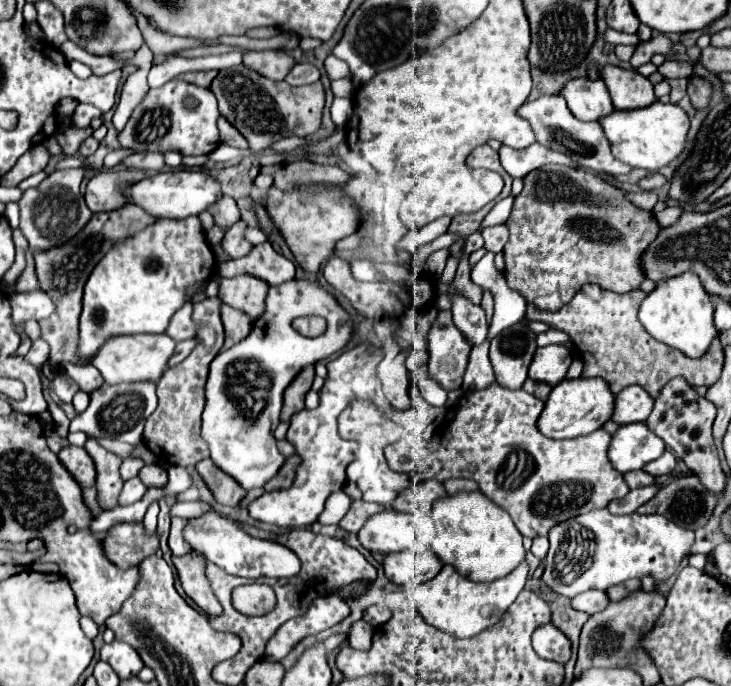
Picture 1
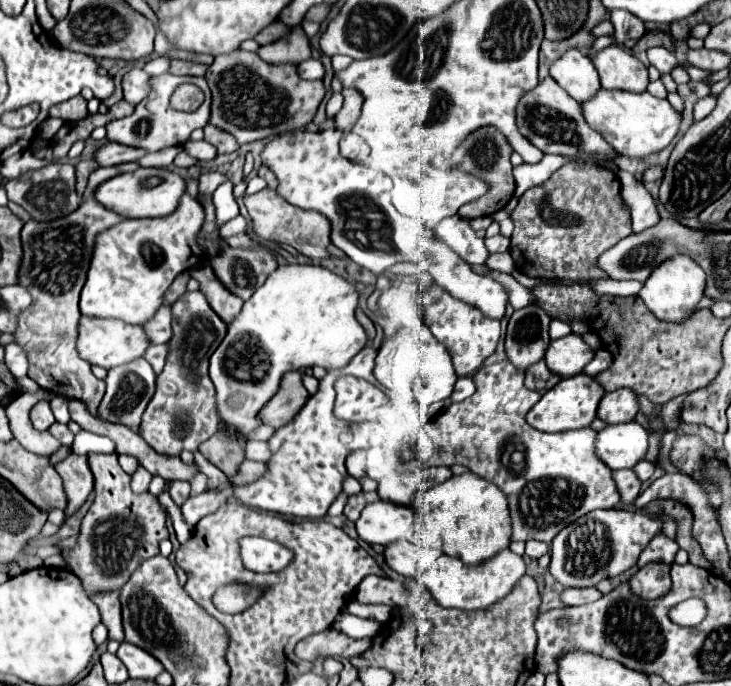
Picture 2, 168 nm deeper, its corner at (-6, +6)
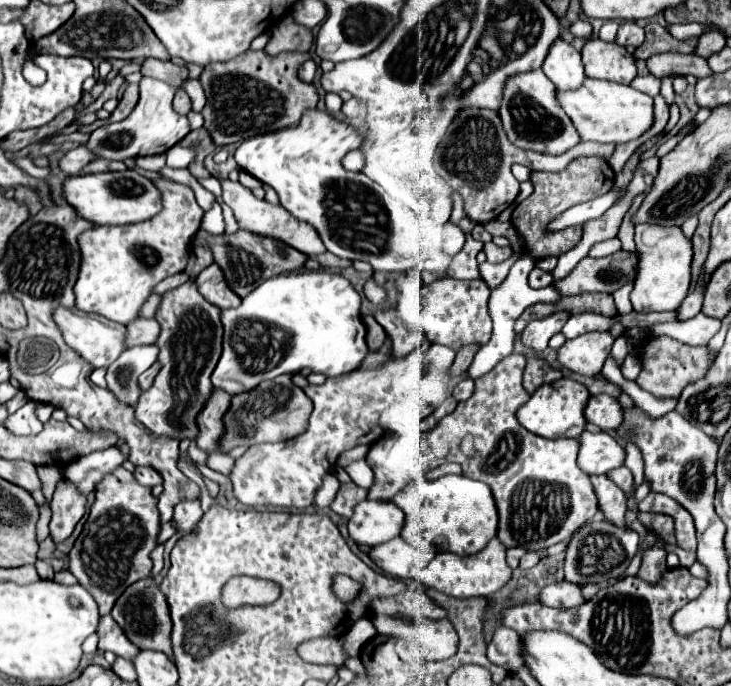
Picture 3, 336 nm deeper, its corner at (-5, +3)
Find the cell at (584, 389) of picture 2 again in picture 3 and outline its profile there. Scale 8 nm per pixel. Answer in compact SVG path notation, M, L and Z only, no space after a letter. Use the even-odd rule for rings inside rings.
M561 377L559 381L553 381L549 385L541 385L541 389L537 389L529 401L525 405L521 405L521 409L517 411L517 421L527 429L533 431L535 435L553 439L553 437L567 437L567 439L577 439L583 431L585 431L585 417L583 417L583 409L589 401L589 391L573 381L571 377Z

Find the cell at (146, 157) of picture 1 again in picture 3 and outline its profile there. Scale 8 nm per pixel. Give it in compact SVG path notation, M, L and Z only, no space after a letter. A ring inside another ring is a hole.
M79 145L77 149L73 151L67 151L61 159L59 159L59 169L67 175L79 175L81 169L93 161L93 153L85 147L85 145Z

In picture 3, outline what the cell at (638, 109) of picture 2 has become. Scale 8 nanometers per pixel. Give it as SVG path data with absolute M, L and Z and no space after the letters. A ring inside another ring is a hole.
M587 77L579 89L557 89L557 103L573 121L581 141L597 143L623 143L641 137L653 123L653 99L629 85L613 81L597 81Z

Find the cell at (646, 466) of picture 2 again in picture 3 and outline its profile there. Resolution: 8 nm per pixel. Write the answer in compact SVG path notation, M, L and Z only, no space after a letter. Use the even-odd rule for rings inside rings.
M621 465L621 469L613 469L613 473L607 473L607 477L615 481L615 485L619 485L623 491L633 489L633 475L625 465Z

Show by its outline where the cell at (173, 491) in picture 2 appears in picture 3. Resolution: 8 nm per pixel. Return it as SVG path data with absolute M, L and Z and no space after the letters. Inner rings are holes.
M181 501L175 507L175 515L173 515L173 521L177 525L177 533L181 533L181 535L195 533L201 517L203 517L203 511L201 511L199 501Z

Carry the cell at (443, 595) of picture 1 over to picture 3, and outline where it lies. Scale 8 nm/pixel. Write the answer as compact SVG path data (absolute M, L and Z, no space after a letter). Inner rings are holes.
M495 537L477 555L461 557L461 555L453 555L453 553L439 553L421 571L419 579L421 579L421 583L425 587L437 589L437 591L447 593L451 597L483 597L483 595L491 595L491 593L499 591L511 579L511 569L505 563L505 551L507 551L507 547L501 545L501 541Z

